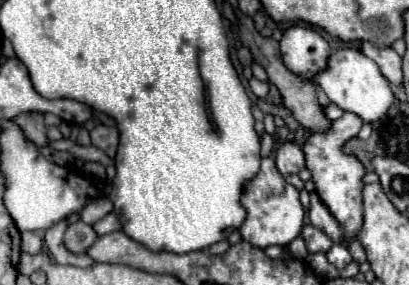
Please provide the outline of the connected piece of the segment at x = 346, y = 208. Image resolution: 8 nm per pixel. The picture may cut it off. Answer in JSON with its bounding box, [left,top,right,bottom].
[302,112,366,248]

